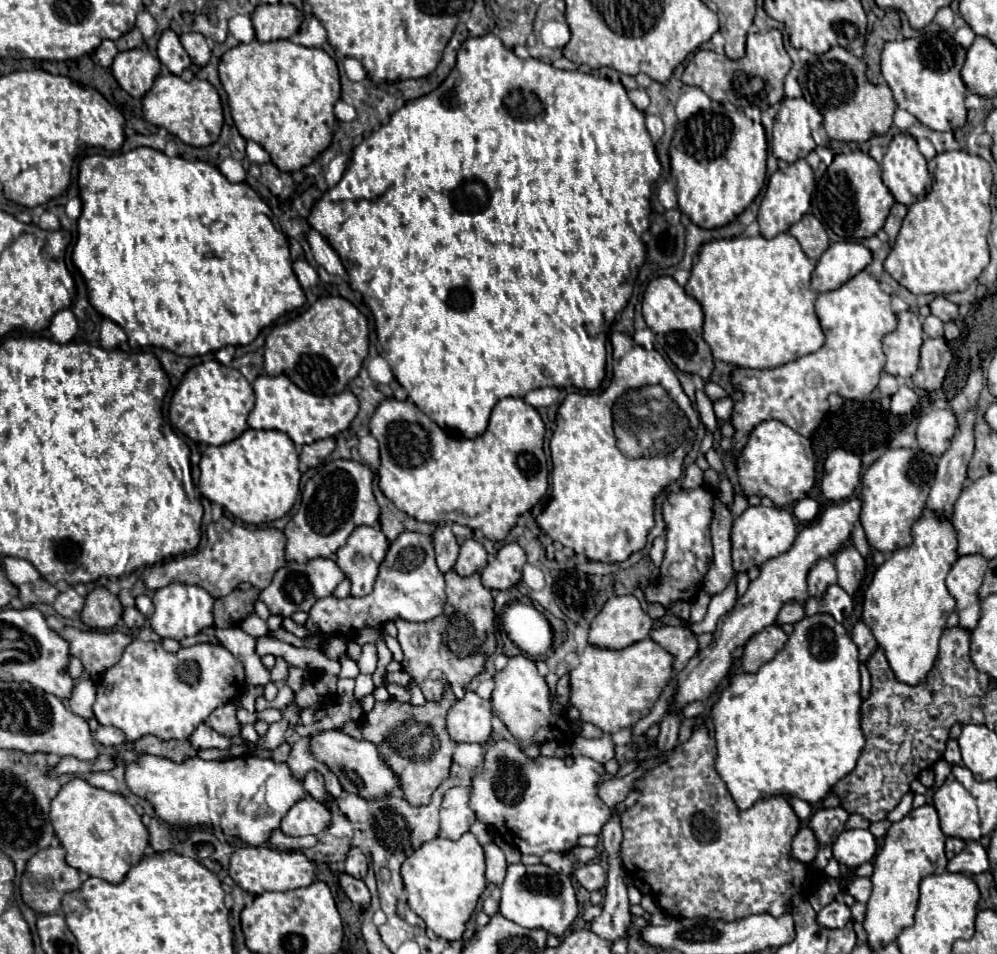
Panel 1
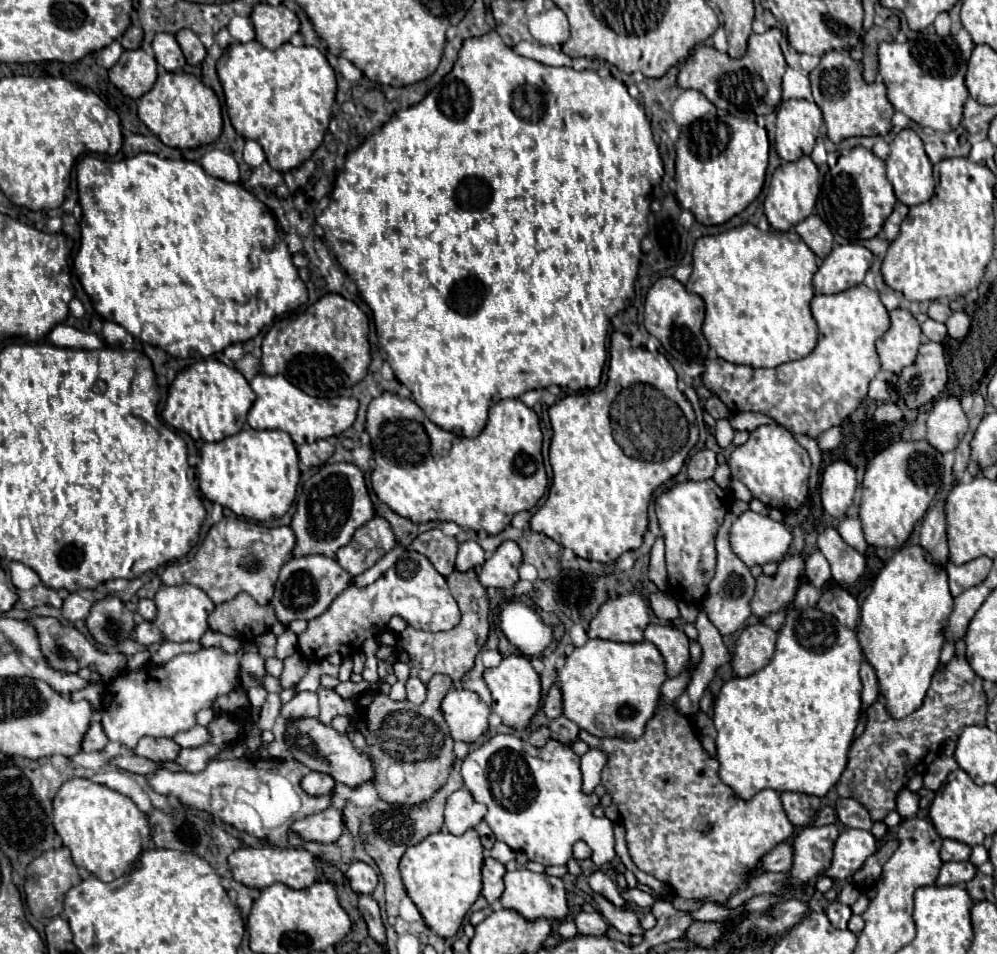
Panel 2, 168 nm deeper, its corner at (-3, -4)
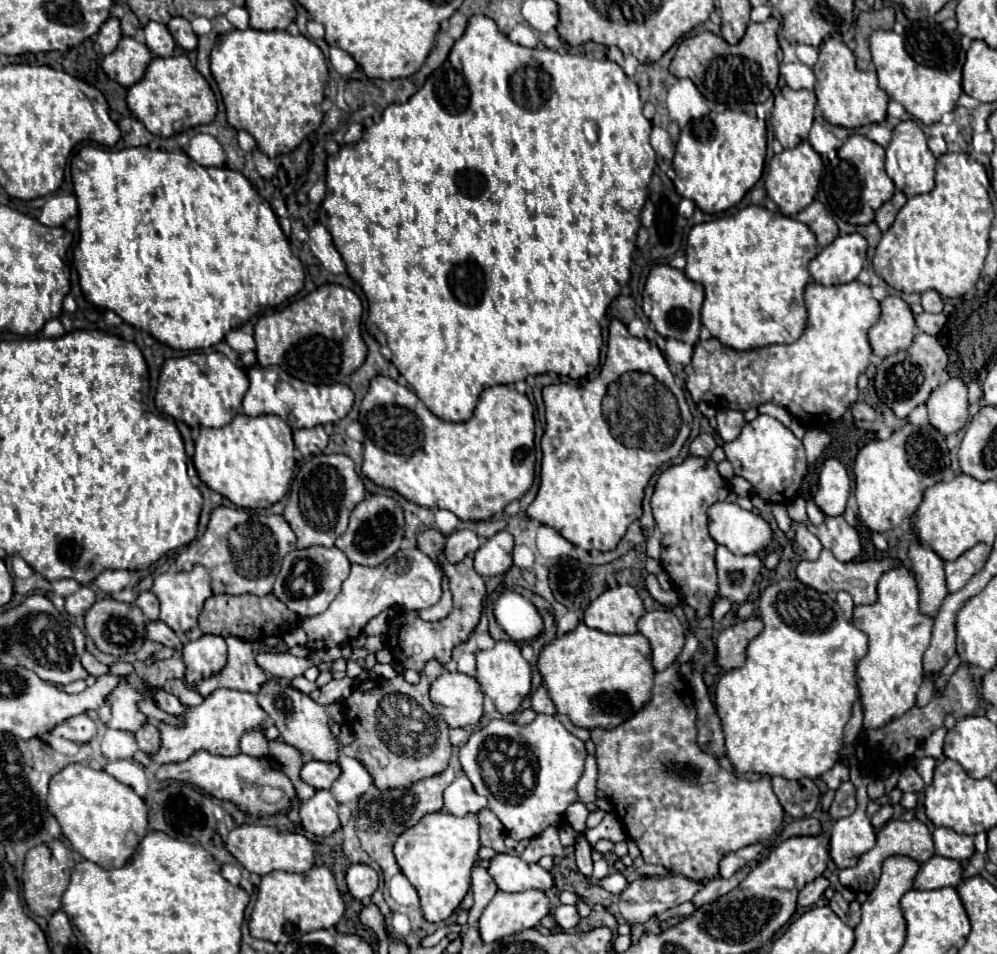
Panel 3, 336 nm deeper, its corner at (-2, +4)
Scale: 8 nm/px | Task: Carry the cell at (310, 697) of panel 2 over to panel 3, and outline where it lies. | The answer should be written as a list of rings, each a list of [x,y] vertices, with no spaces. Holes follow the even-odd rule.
[[[345,676],[343,680],[331,680],[327,686],[313,690],[309,696],[319,704],[333,704],[349,698],[351,692],[353,692],[353,680]]]

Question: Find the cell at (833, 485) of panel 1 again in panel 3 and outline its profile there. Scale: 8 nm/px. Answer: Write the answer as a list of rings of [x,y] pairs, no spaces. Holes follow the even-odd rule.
[[[829,458],[821,472],[817,492],[813,494],[815,504],[825,516],[841,516],[851,492],[851,480],[845,466],[837,458]]]

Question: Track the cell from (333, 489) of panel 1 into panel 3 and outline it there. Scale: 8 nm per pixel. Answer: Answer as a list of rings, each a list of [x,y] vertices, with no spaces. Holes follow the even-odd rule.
[[[319,454],[305,462],[295,474],[289,500],[285,506],[285,520],[297,536],[297,548],[325,546],[331,548],[335,540],[347,530],[351,510],[365,498],[365,486],[355,472],[355,464],[347,454]]]

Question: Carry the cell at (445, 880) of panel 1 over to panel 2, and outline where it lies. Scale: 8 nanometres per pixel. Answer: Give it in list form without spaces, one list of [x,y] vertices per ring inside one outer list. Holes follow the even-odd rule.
[[[476,830],[462,836],[450,832],[436,832],[420,844],[410,846],[400,860],[400,874],[410,900],[416,904],[426,924],[442,938],[454,938],[470,906],[482,892],[482,844]]]

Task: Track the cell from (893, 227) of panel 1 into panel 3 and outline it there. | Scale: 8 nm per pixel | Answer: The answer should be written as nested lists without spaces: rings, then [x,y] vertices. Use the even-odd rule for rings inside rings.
[[[895,192],[893,198],[889,202],[885,202],[879,210],[877,210],[877,216],[875,216],[875,222],[877,226],[881,228],[881,232],[887,232],[887,228],[893,224],[897,212],[903,208],[903,204],[907,202],[907,196],[903,192]]]

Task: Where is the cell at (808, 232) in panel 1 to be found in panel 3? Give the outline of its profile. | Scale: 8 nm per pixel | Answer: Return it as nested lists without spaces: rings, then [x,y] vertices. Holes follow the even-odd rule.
[[[817,200],[811,202],[805,210],[801,210],[801,212],[797,214],[797,220],[803,222],[803,224],[807,224],[807,226],[815,232],[817,242],[819,242],[821,248],[827,246],[827,244],[831,244],[831,240],[835,240],[837,234],[839,234],[833,216],[831,216],[831,214],[825,210],[825,206],[823,206],[821,202],[817,202]]]

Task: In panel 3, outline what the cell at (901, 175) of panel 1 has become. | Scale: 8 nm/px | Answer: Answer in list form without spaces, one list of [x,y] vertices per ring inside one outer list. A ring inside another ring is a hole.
[[[913,120],[899,122],[893,128],[893,140],[887,146],[885,168],[887,168],[889,178],[895,182],[897,190],[901,190],[907,196],[931,192],[935,186],[935,162],[937,162],[937,158],[927,148],[927,138],[925,138],[923,130]]]

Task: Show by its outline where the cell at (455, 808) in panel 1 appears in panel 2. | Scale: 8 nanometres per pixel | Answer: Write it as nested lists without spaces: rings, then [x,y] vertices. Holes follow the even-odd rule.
[[[466,788],[456,790],[450,794],[446,810],[444,810],[444,824],[450,834],[464,834],[466,830],[474,828],[486,814],[486,808],[474,802],[472,794]]]

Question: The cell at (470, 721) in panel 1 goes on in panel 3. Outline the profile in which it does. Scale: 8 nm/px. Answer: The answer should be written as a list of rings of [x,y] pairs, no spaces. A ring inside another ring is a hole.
[[[445,670],[431,684],[431,702],[451,728],[479,724],[483,716],[483,692],[473,676]]]

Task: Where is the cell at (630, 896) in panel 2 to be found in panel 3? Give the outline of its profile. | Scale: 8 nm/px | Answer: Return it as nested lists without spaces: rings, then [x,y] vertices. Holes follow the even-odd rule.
[[[616,873],[605,877],[603,880],[596,882],[594,885],[598,887],[603,887],[610,893],[619,894],[626,888],[627,881],[622,874]]]

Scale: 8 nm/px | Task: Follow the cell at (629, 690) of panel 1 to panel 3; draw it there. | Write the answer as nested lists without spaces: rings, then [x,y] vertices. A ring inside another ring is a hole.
[[[583,622],[575,630],[547,642],[541,648],[537,668],[557,712],[567,714],[575,726],[585,730],[611,730],[635,716],[649,702],[655,676],[651,646],[643,634],[605,634],[587,628]]]

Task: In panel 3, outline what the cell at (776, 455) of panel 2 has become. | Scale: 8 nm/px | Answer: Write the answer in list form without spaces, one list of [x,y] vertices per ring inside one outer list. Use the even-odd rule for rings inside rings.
[[[759,414],[755,420],[743,426],[741,434],[733,442],[725,444],[723,448],[727,460],[733,464],[735,474],[749,480],[755,494],[761,496],[765,502],[789,504],[793,498],[797,498],[801,482],[807,474],[805,448],[803,442],[795,438],[793,432],[785,428],[779,420]],[[795,460],[797,460],[797,468],[795,468]]]

